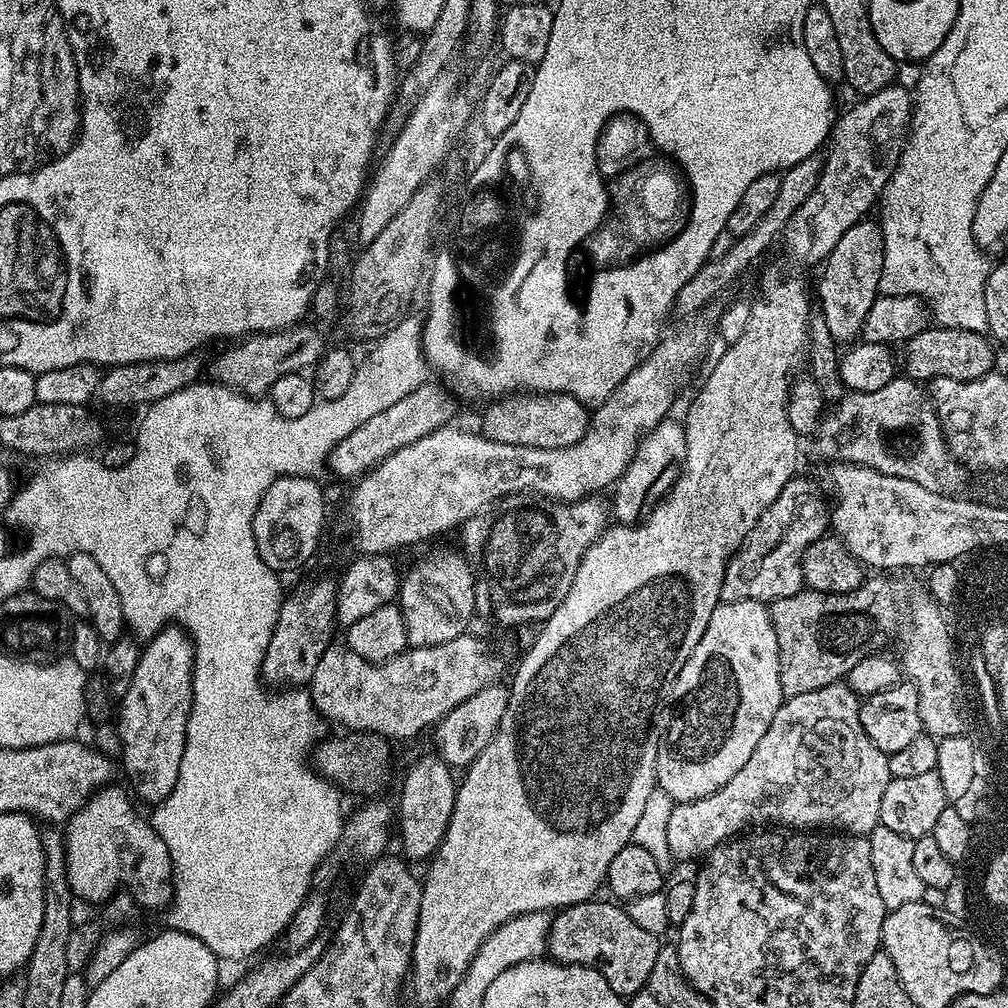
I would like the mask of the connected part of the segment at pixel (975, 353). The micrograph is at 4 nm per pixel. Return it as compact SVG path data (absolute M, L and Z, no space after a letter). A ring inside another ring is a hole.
M928 326L903 345L902 368L909 377L917 382L931 382L938 378L955 380L973 380L982 378L993 371L996 352L992 349L993 341L982 332L967 332L957 328Z

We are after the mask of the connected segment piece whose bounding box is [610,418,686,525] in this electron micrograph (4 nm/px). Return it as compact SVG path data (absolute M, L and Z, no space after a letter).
M665 418L658 426L654 426L636 446L636 453L626 466L611 493L610 512L617 524L639 524L642 517L653 506L660 503L676 477L680 475L686 458L686 430L679 419Z

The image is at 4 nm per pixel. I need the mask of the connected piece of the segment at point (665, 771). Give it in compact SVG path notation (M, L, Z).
M733 600L717 604L710 622L686 666L678 674L667 693L667 703L658 712L658 754L656 755L656 782L676 804L690 804L714 794L754 754L754 746L762 742L762 734L770 730L774 714L778 714L785 699L780 681L780 659L778 658L778 638L774 634L771 611L759 600Z

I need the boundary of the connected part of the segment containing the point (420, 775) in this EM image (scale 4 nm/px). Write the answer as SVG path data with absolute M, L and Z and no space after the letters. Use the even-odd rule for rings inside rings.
M439 754L420 756L408 768L404 785L400 788L400 812L398 808L398 828L400 824L400 848L403 859L427 861L436 847L444 841L446 826L456 801L457 777L448 763Z

